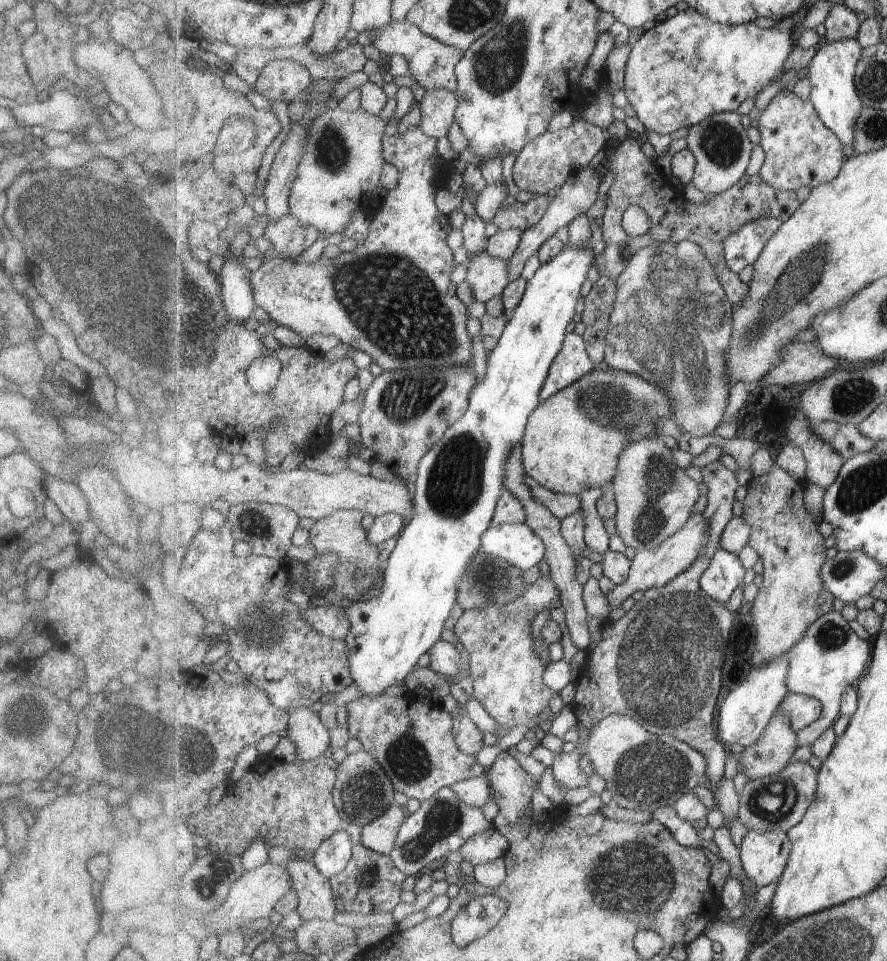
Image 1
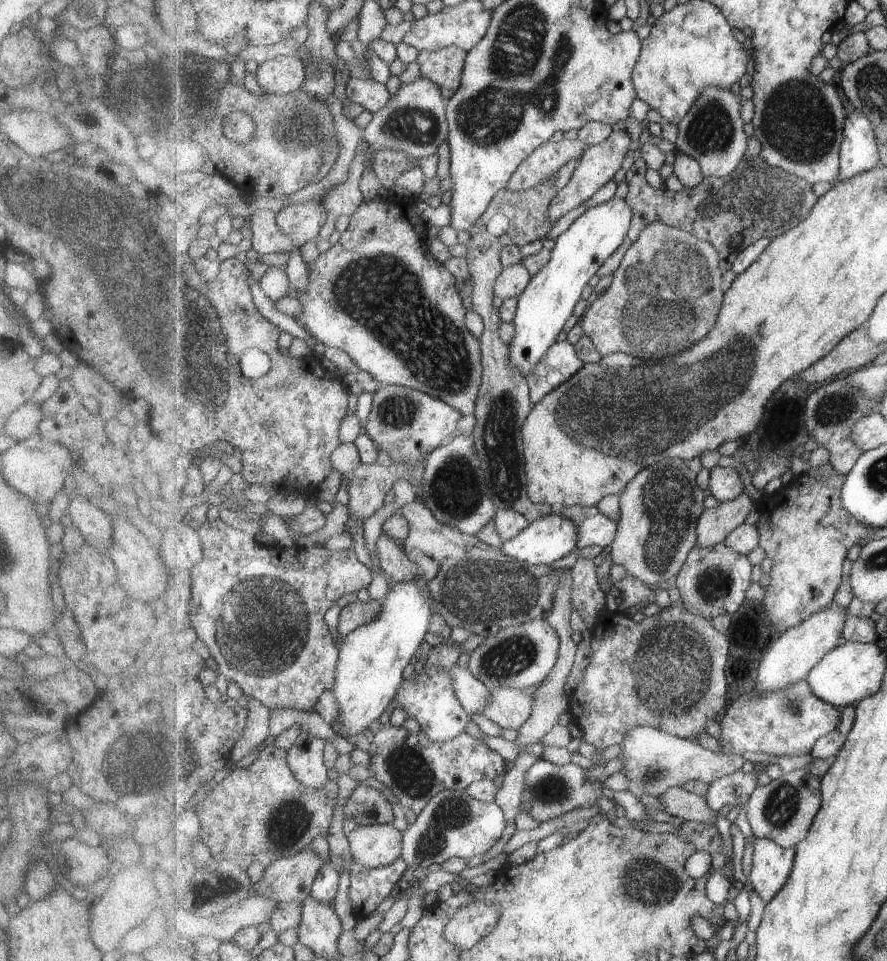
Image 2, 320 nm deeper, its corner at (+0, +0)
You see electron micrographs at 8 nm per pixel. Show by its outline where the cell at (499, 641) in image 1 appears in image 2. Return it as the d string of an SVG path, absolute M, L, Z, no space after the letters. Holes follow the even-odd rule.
M507 687L491 689L491 692L482 714L501 728L518 731L532 715L535 696Z

